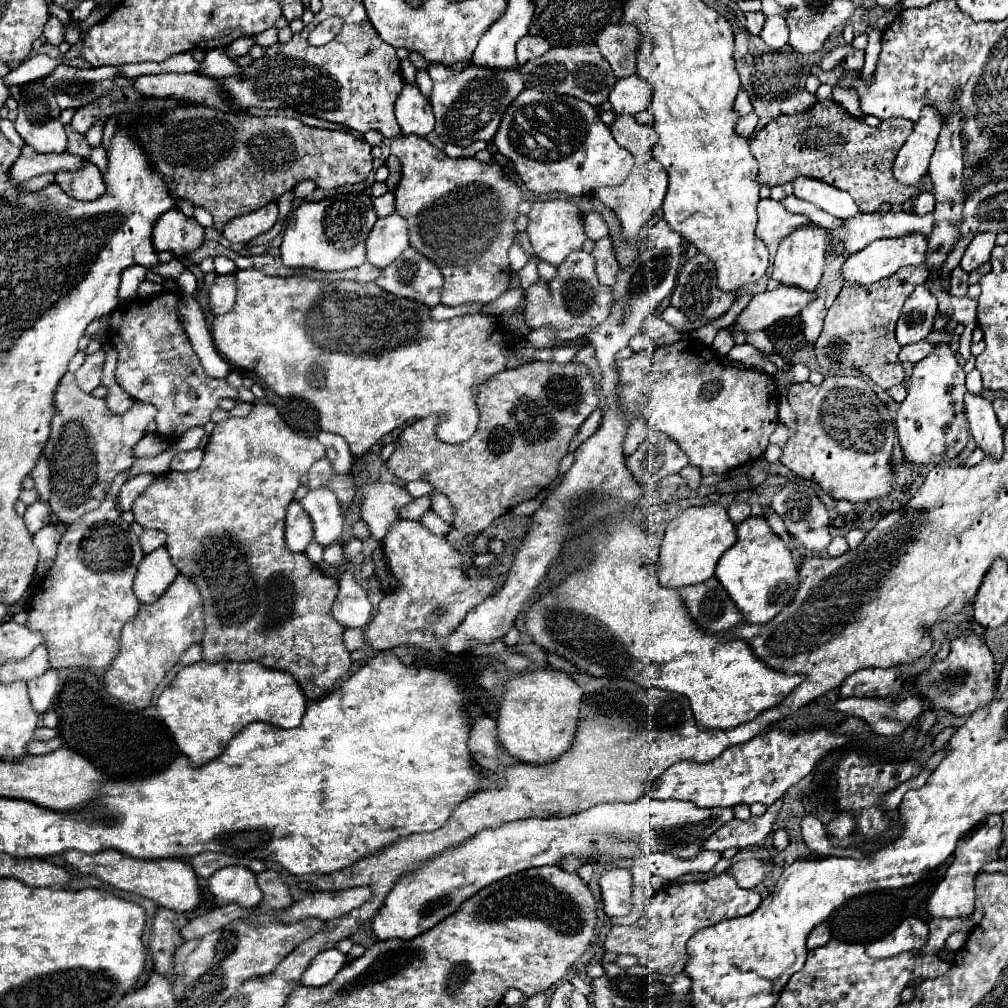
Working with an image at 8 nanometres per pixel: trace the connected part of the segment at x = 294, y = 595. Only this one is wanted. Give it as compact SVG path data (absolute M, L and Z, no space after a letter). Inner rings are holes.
M256 403L248 417L230 417L216 423L198 471L170 471L156 477L132 507L136 521L144 529L158 529L168 535L166 549L172 563L182 575L192 579L202 593L206 621L202 639L204 659L210 663L258 661L268 669L288 671L310 701L328 695L336 681L352 667L350 653L342 641L344 627L332 619L338 581L318 571L318 565L314 565L306 553L292 553L284 543L284 515L288 503L294 499L300 477L324 455L326 449L316 437L304 437L292 431L274 405Z

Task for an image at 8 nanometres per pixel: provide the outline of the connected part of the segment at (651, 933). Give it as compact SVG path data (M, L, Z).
M728 871L698 883L662 887L658 893L652 893L650 905L638 923L610 929L604 941L604 949L614 953L630 953L654 973L676 975L684 971L686 943L698 929L710 927L724 919L750 915L758 909L760 901L762 897L756 891L740 889Z

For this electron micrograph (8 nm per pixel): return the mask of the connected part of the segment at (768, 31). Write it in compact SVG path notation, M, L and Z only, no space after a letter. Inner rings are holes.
M774 15L774 17L768 17L766 19L766 25L760 33L762 41L772 47L772 49L782 49L786 43L788 43L788 25L786 25L786 19L780 17L780 15Z

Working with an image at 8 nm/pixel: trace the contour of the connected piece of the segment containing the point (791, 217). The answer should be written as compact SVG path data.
M760 199L758 203L758 229L756 237L762 239L766 245L774 241L782 241L794 229L812 223L806 215L788 213L780 201Z

